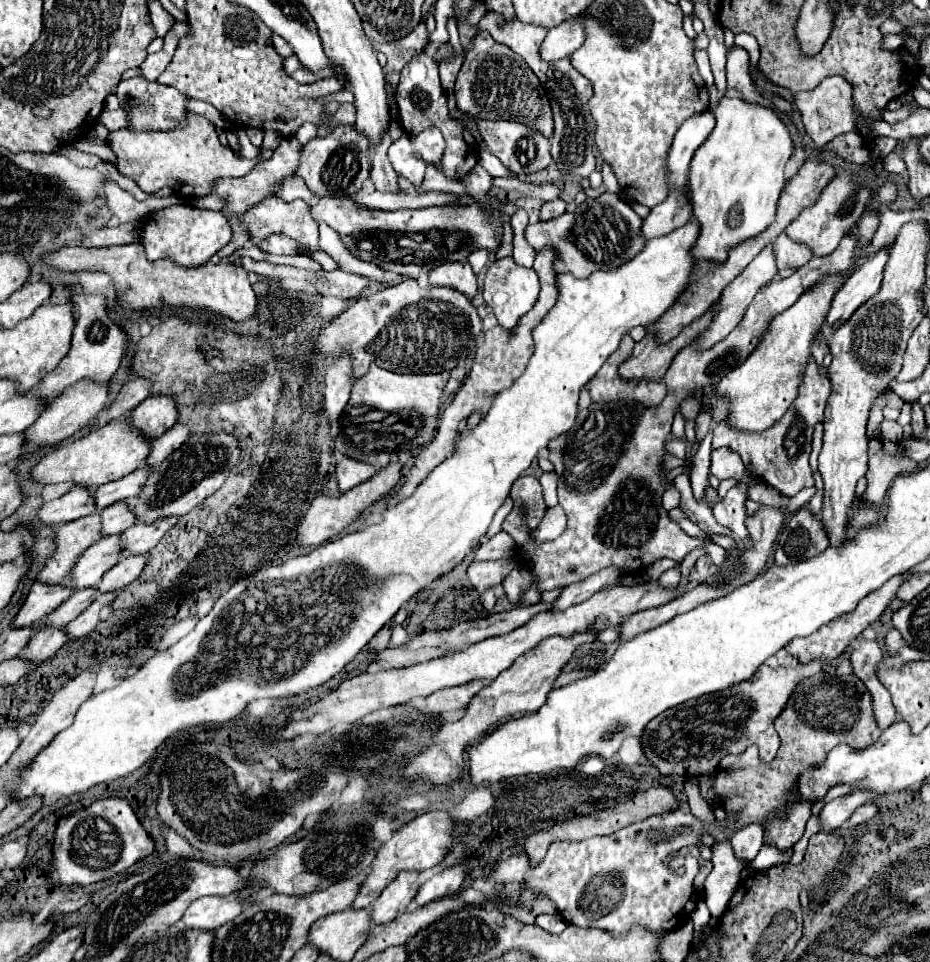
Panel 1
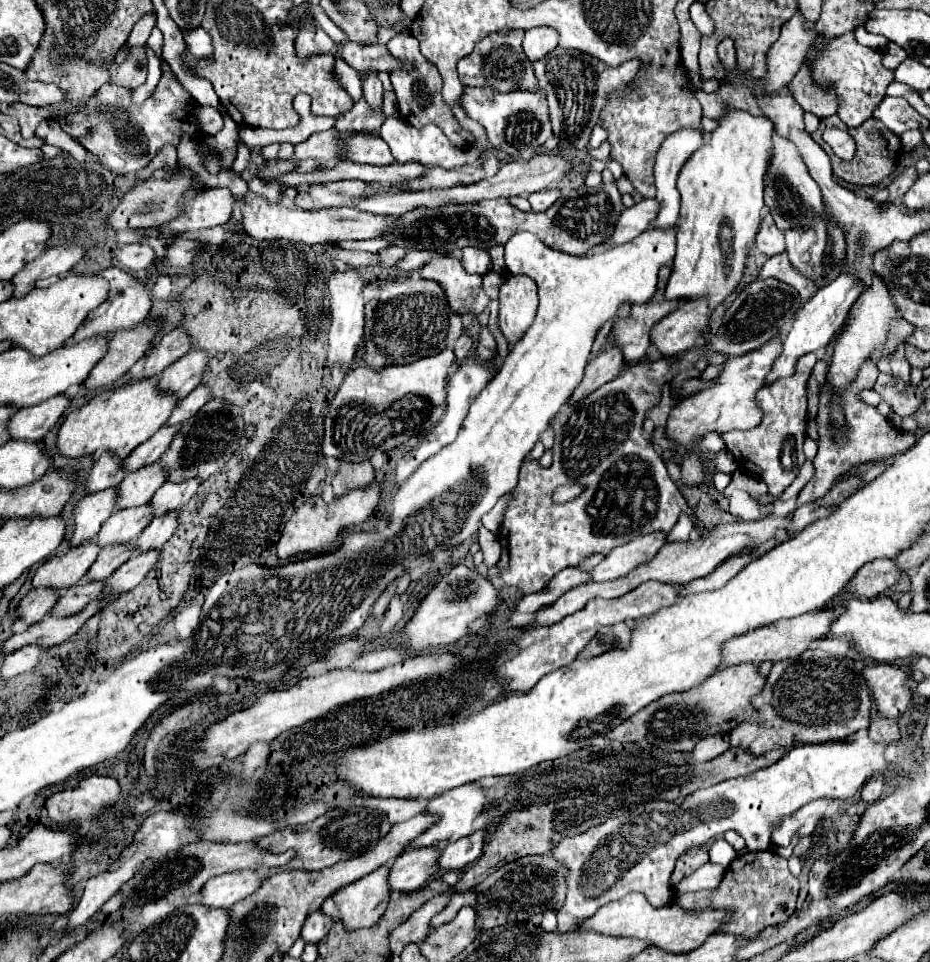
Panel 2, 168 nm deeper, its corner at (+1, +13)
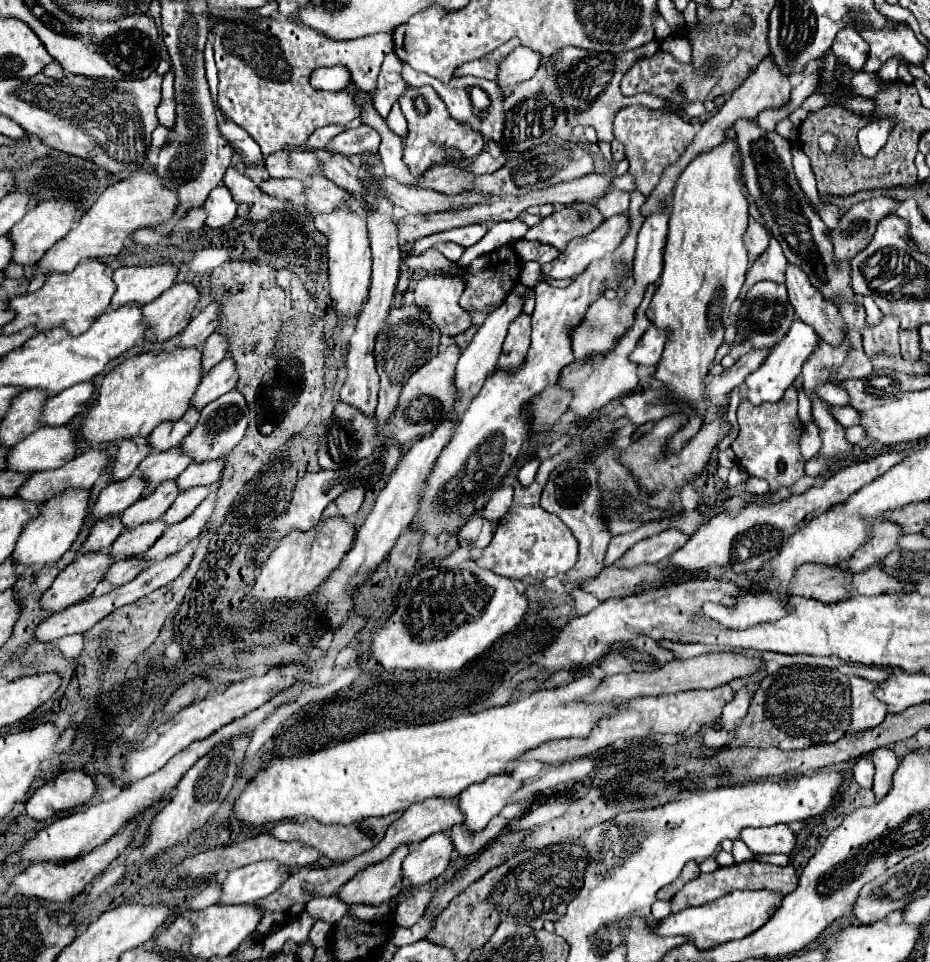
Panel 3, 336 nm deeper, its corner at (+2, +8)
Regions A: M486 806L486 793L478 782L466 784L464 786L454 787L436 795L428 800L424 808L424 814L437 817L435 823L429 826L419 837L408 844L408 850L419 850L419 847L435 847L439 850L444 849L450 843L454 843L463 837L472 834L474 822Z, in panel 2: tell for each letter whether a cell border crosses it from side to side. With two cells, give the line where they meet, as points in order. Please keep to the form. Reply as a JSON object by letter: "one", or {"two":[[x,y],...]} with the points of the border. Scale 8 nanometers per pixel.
{"A":"one"}

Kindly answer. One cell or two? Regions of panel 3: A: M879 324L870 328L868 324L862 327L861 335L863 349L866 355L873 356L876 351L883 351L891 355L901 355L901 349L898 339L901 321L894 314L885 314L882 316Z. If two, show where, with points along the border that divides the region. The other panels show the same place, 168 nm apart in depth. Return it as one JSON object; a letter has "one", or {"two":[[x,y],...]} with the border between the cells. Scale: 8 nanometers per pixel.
{"A":"one"}

